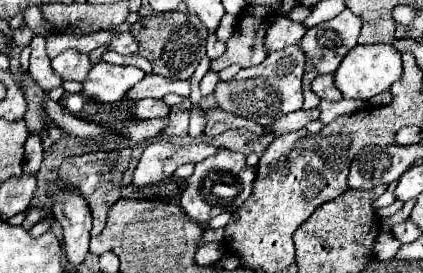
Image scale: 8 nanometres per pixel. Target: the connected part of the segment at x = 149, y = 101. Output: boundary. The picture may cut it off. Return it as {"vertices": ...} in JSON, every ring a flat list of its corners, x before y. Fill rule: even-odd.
{"vertices":[[145,98,145,100,137,100,135,102,135,116,141,120,149,120,149,118,165,118,171,114,171,108,157,98]]}

